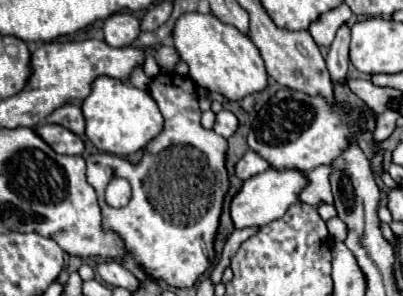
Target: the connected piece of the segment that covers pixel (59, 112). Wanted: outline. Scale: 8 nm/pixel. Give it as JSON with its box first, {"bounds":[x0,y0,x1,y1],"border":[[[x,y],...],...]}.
{"bounds":[46,105,84,135],"border":[[[62,105],[58,109],[54,109],[48,117],[46,117],[48,123],[56,123],[56,125],[62,125],[66,129],[70,129],[72,133],[76,135],[84,135],[84,115],[82,115],[82,109],[76,107],[76,105]]]}

